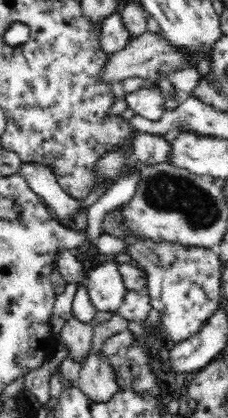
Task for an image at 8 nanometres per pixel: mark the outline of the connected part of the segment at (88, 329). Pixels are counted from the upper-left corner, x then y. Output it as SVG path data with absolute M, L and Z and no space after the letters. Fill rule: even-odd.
M73 316L64 324L58 342L68 348L70 359L82 360L82 358L90 356L93 327L92 323L82 322Z

